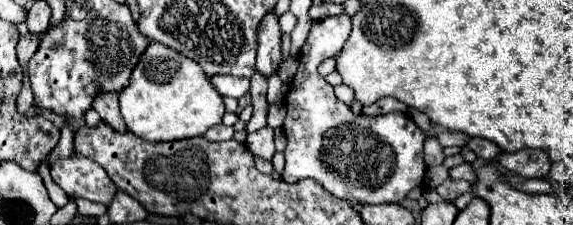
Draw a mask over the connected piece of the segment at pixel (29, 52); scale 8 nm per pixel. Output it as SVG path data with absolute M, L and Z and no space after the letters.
M26 33L26 35L22 35L20 37L20 41L18 41L18 61L20 61L20 67L22 67L22 71L26 73L26 65L28 65L28 61L30 61L30 57L38 51L38 45L40 45L40 35L38 33Z

